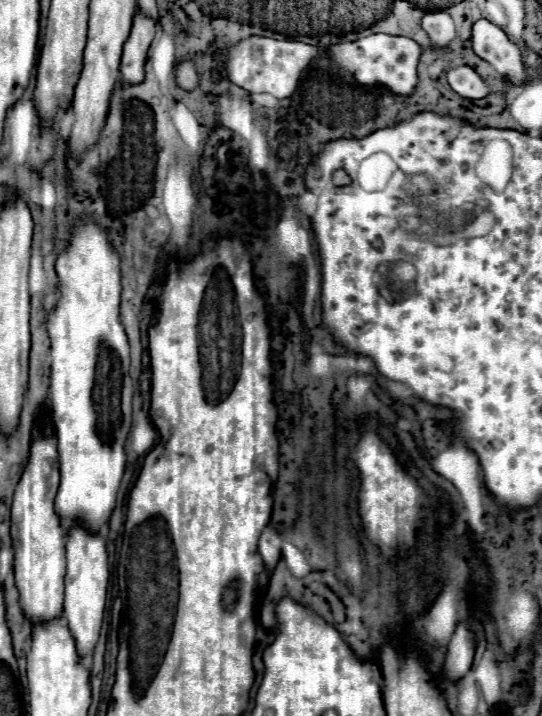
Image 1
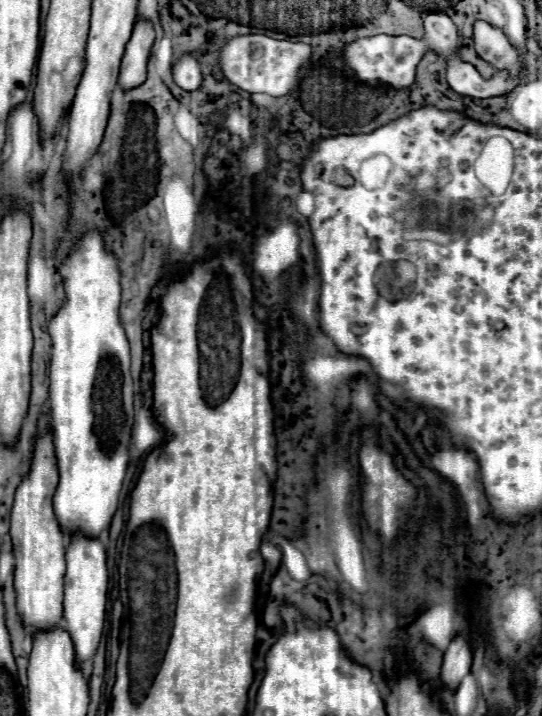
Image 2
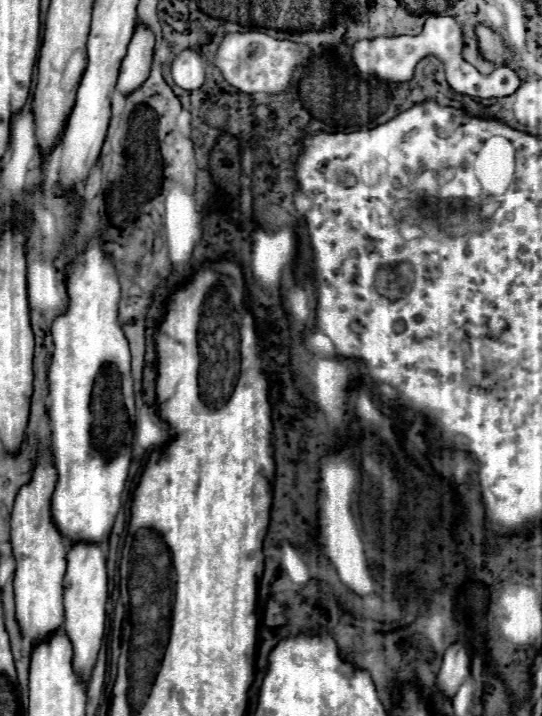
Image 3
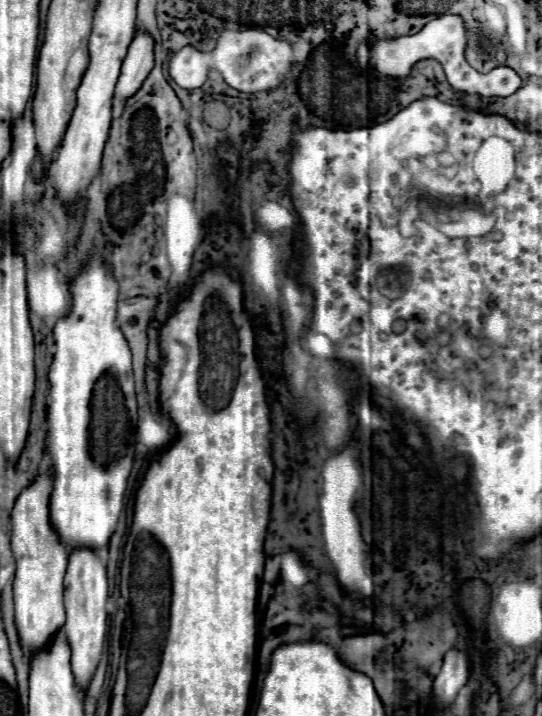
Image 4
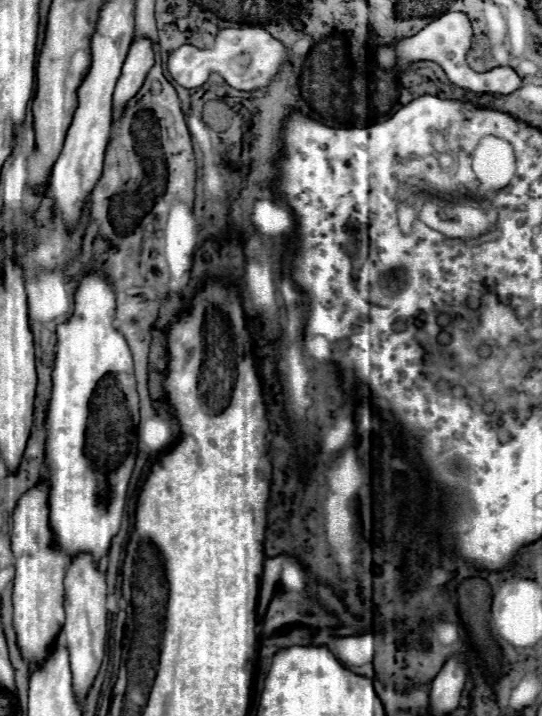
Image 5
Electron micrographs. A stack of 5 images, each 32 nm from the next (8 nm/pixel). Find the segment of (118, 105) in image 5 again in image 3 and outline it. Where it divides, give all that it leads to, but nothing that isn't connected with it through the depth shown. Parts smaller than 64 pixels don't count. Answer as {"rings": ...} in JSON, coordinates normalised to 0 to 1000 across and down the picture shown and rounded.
{"rings":[[[251,36],[251,45],[236,61],[236,75],[225,84],[221,106],[214,126],[229,134],[247,128],[266,117],[280,92],[280,70],[284,70],[284,47],[269,36]]]}

